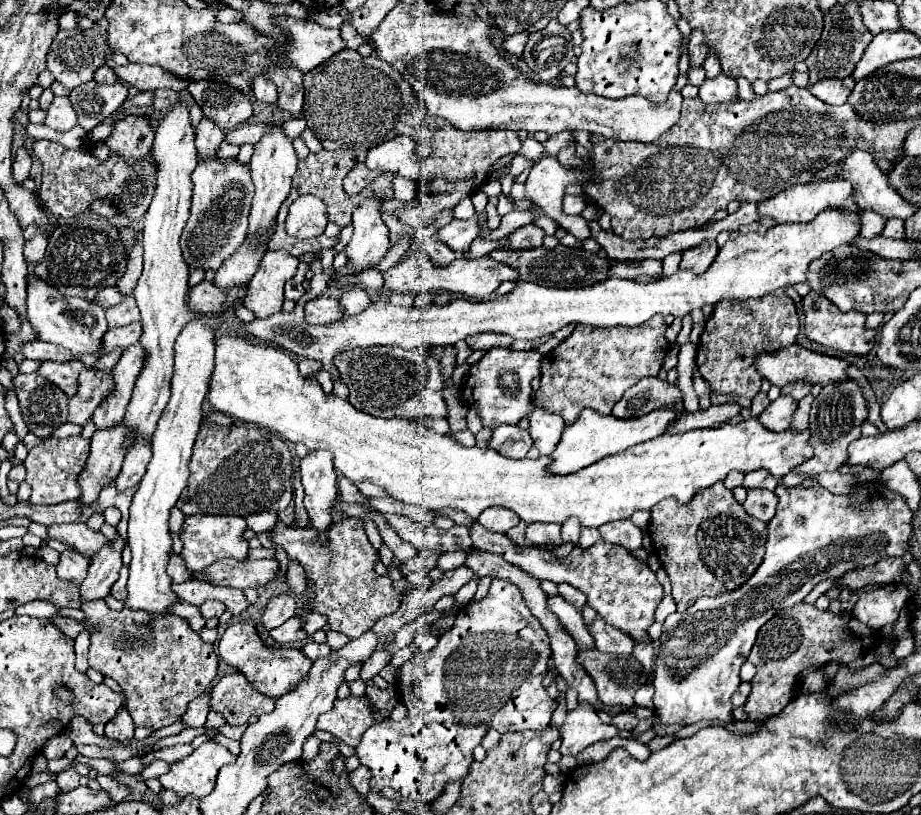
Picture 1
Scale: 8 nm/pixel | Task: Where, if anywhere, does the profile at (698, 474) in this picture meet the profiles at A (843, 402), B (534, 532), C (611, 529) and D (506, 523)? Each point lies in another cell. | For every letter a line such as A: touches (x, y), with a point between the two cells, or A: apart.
A: touches (809, 457)
B: touches (544, 522)
C: touches (613, 521)
D: touches (500, 506)

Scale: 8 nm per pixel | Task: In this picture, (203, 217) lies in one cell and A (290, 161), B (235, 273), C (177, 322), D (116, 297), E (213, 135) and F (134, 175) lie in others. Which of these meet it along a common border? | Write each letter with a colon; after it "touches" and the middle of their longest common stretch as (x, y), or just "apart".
A: touches (250, 202)
B: touches (230, 255)
C: touches (187, 217)
D: apart
E: touches (210, 161)
F: apart

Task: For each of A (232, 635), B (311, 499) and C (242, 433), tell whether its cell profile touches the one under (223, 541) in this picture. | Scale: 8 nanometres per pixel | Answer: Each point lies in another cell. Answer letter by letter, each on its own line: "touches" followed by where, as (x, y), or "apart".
A: apart
B: apart
C: touches (217, 514)

